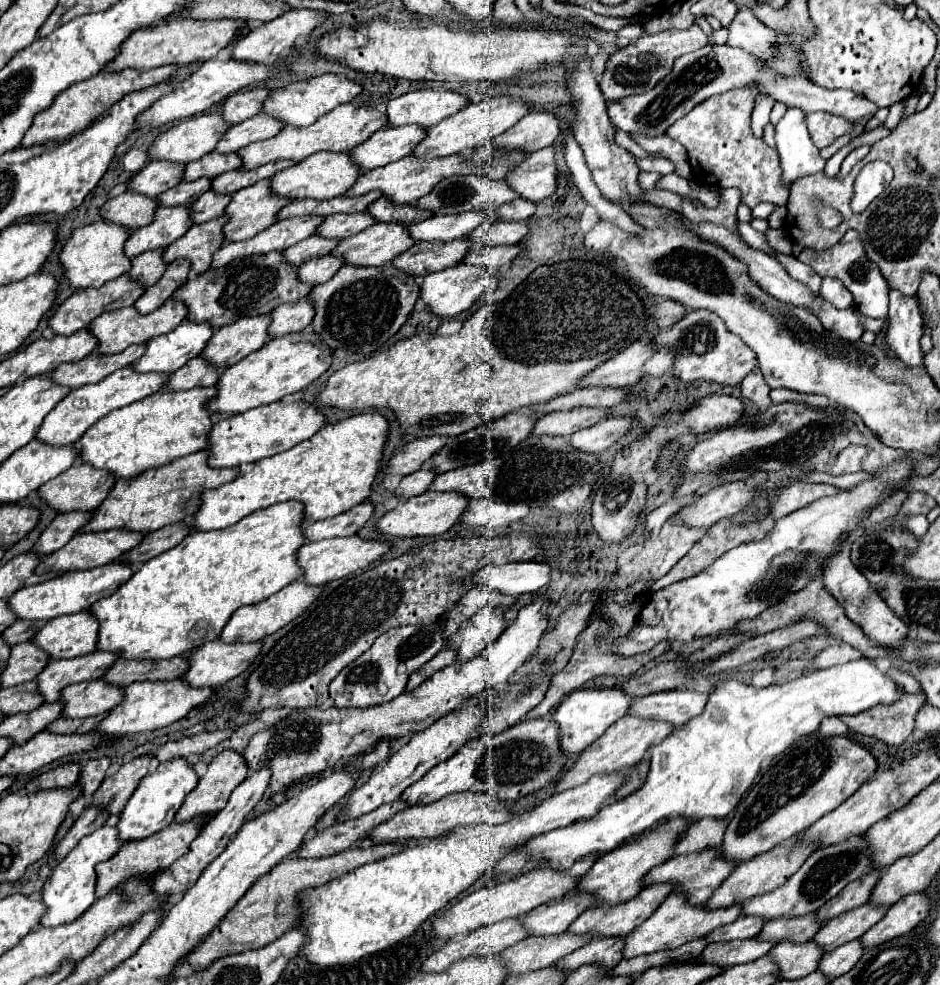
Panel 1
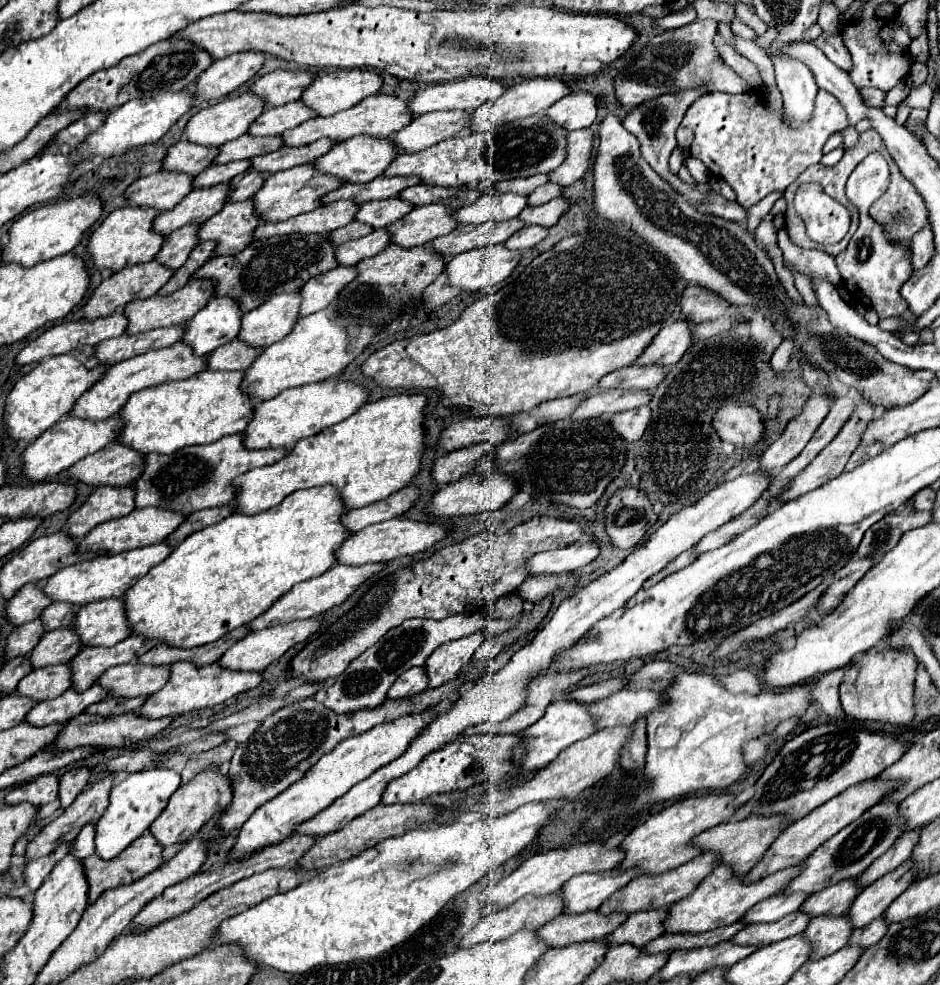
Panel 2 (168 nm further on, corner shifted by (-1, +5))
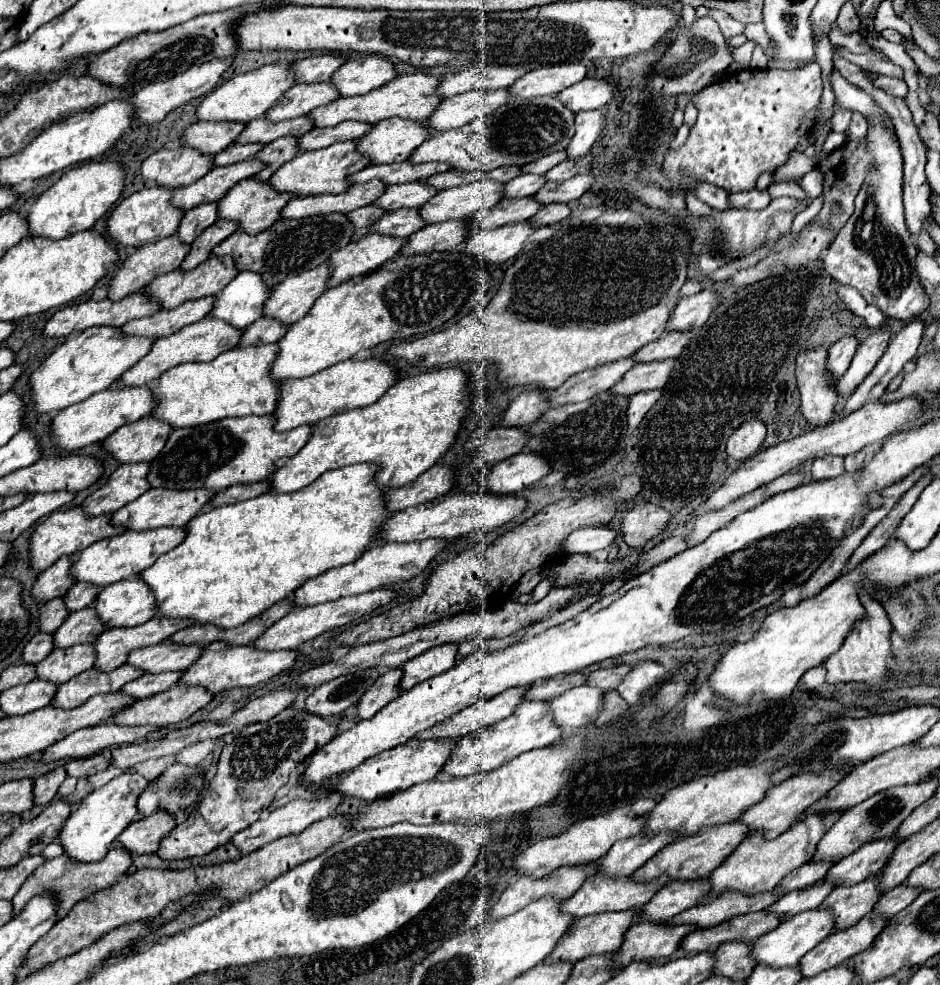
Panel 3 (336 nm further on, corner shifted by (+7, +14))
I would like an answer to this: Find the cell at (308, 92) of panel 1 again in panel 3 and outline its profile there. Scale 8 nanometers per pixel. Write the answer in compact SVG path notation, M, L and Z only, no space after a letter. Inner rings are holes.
M368 54L368 56L350 58L344 64L344 68L336 72L332 84L340 88L342 96L360 96L388 84L396 76L398 74L394 70L394 64L388 58Z

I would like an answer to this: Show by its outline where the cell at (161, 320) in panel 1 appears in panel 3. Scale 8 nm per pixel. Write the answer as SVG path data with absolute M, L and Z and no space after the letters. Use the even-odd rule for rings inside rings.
M210 256L206 262L198 264L194 270L180 270L178 268L178 270L172 270L172 272L166 272L166 274L154 278L152 284L148 288L144 288L144 292L154 296L162 304L162 308L174 308L174 306L180 306L182 302L188 302L188 300L218 294L226 284L230 284L238 276L238 272L240 270L236 268L232 256Z

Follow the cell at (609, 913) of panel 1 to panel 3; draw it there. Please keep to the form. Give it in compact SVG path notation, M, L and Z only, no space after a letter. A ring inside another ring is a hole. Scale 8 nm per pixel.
M728 822L728 824L718 824L712 828L702 828L696 836L688 836L684 840L672 842L666 848L662 848L654 858L650 858L642 868L638 868L632 874L632 878L640 882L654 880L656 876L662 876L662 874L668 874L672 880L708 878L708 874L716 870L720 862L724 862L736 846L740 846L744 836L748 836L748 826L742 822Z

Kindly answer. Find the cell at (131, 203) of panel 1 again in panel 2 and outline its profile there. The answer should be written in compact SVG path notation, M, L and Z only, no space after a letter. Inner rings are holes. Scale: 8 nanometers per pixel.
M154 173L148 177L136 179L126 191L124 197L130 205L152 207L156 211L172 209L192 191L192 177L184 173Z

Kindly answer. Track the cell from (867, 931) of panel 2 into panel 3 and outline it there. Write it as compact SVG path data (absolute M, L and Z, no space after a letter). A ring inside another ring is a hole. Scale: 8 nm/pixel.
M902 882L896 888L892 888L892 890L888 890L888 892L882 894L882 898L878 900L874 912L880 912L884 916L894 916L900 910L904 910L906 906L910 906L920 894L922 894L920 888L910 888L910 886L906 886Z

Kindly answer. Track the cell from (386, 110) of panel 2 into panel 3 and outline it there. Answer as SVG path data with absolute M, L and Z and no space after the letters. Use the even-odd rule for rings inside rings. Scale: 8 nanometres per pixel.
M416 72L416 74L402 74L396 80L384 84L382 88L376 88L372 94L366 96L352 96L352 98L340 98L332 104L326 104L324 108L316 108L312 120L316 120L316 126L336 126L344 120L358 120L358 122L368 122L376 124L380 120L400 116L400 118L410 118L410 120L428 120L434 110L440 106L440 96L436 94L440 80L432 74L426 72Z

